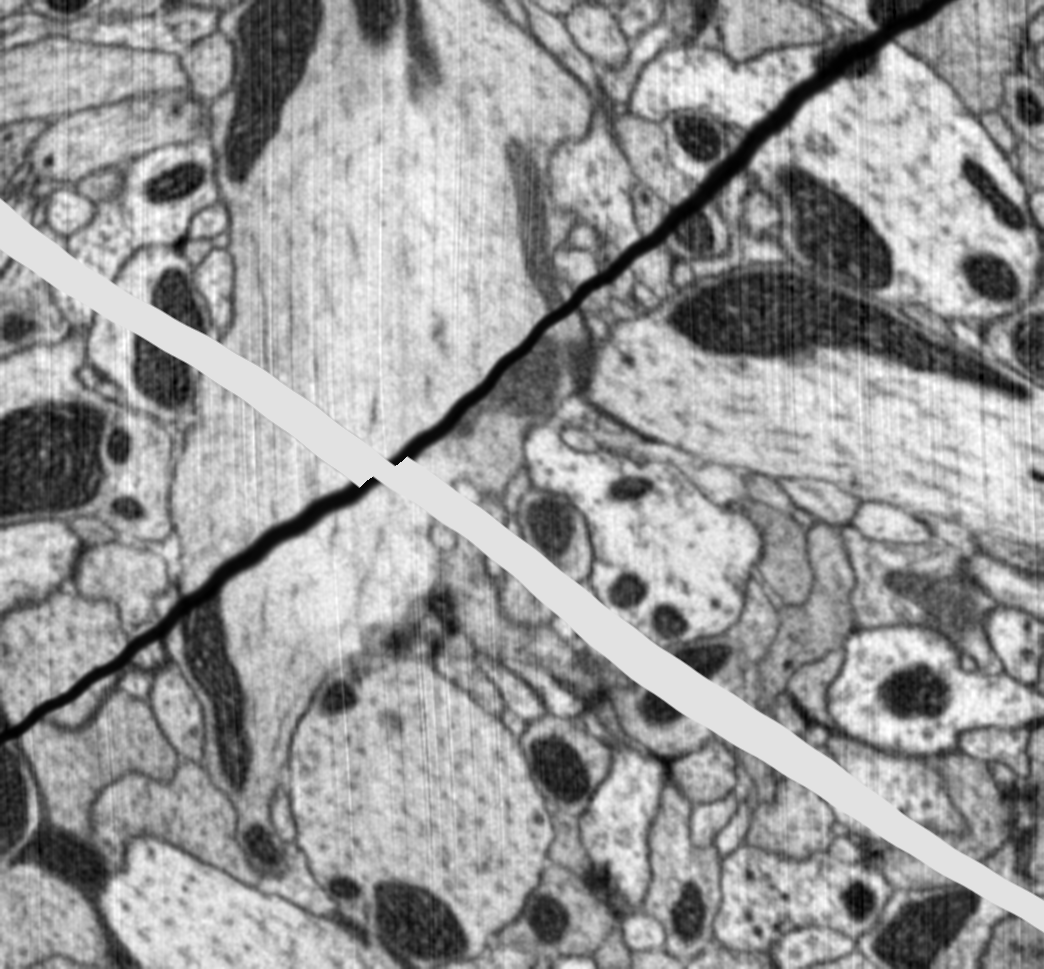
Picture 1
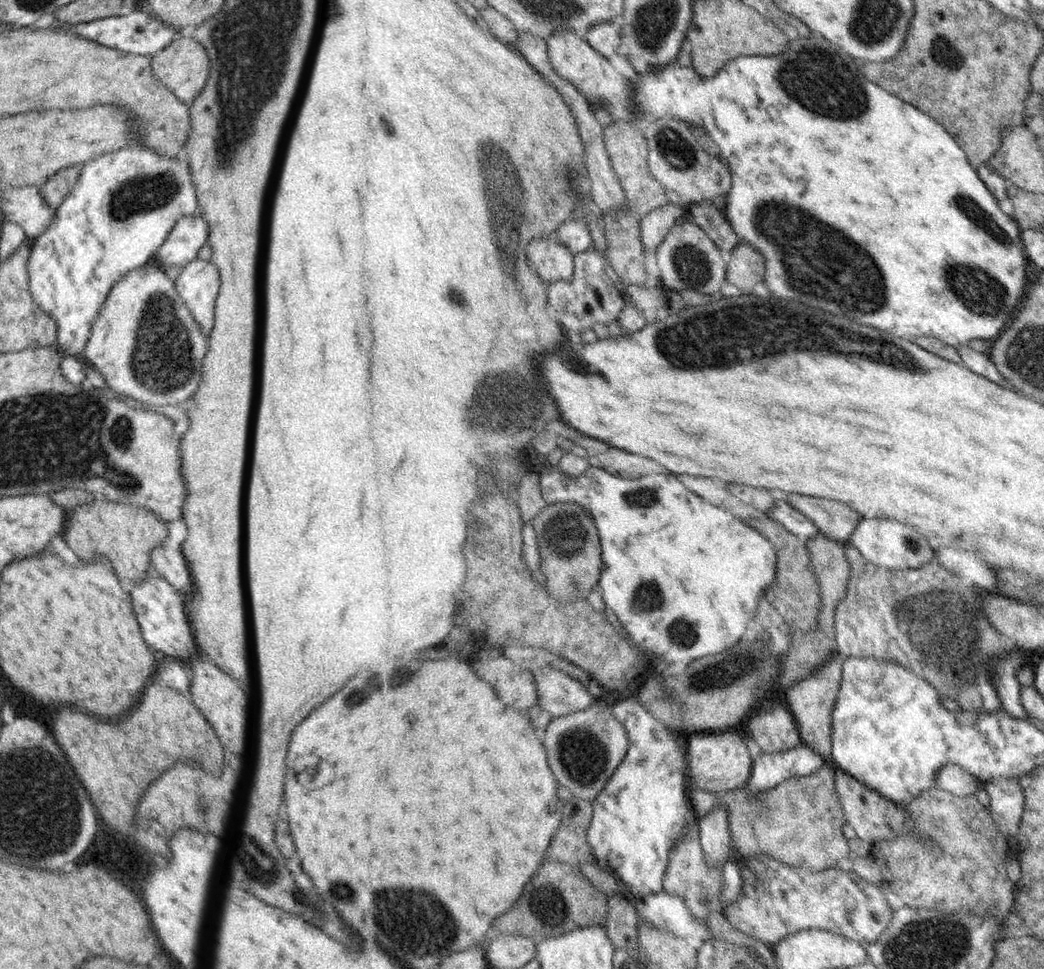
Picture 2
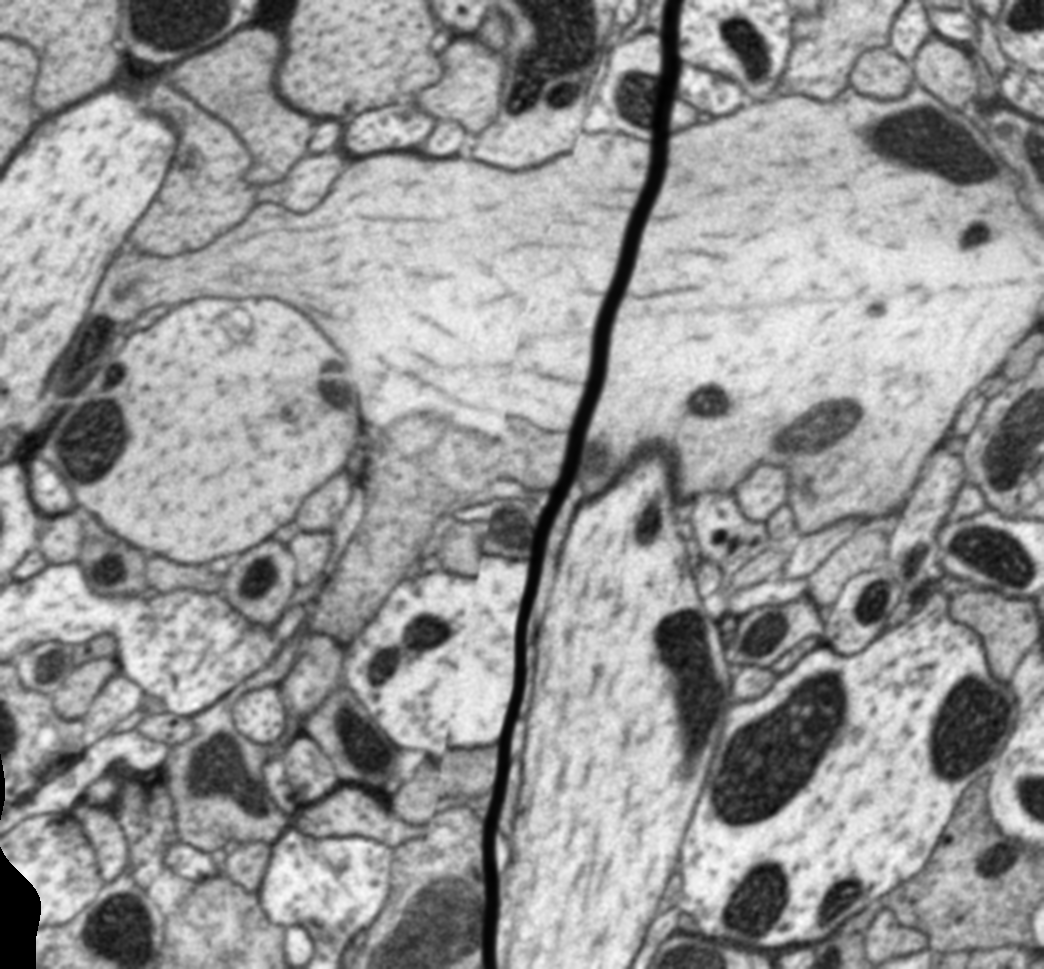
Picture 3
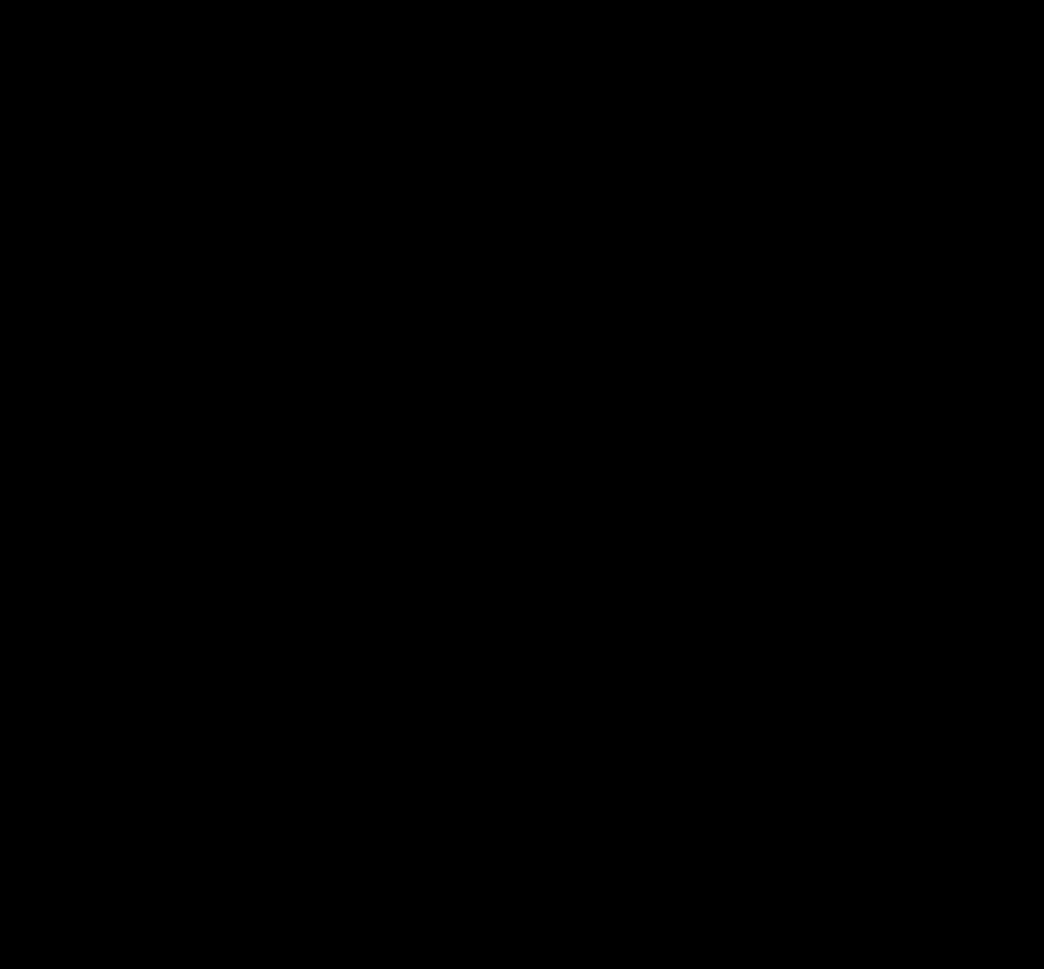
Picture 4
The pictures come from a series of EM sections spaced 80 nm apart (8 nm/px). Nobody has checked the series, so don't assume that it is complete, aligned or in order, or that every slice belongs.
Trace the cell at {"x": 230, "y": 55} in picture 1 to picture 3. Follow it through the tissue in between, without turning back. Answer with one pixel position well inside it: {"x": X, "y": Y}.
{"x": 878, "y": 73}

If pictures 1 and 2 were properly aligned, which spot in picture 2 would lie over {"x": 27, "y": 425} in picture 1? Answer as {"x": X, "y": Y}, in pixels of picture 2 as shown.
{"x": 25, "y": 416}

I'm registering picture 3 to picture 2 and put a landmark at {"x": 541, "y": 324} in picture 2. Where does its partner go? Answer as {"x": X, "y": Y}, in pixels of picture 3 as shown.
{"x": 683, "y": 491}

